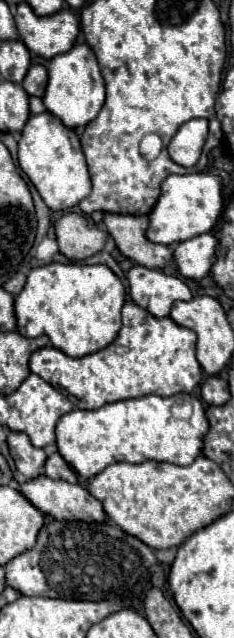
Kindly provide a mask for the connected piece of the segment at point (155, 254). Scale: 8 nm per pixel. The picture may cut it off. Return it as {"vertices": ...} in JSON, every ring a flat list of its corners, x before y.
{"vertices":[[105,212,103,222,125,258,131,258,133,262,147,268,163,268,169,260,173,260,173,252,169,246,155,244,145,238,147,216]]}

